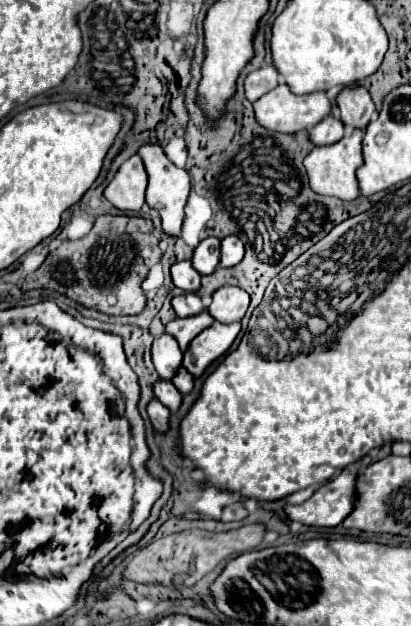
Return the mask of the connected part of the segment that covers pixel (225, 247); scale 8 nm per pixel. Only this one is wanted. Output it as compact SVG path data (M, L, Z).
M227 236L221 240L221 266L233 268L243 258L243 242L237 236Z

